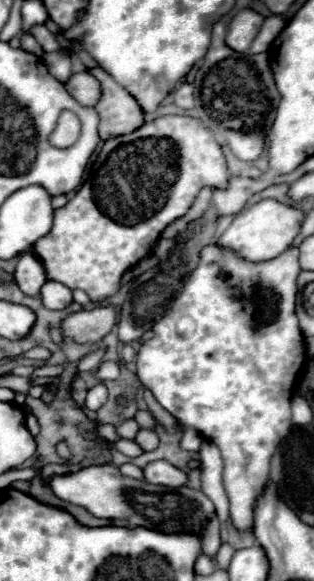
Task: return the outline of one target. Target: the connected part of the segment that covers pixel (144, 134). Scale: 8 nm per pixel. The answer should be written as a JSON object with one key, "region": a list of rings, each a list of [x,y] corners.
{"region":[[[161,116],[127,136],[107,140],[93,166],[99,168],[93,168],[81,190],[63,208],[55,210],[51,232],[33,244],[31,254],[43,264],[47,280],[61,282],[71,290],[81,288],[95,302],[119,290],[121,276],[155,248],[161,230],[189,210],[203,186],[225,188],[229,180],[215,134],[189,116]]]}

